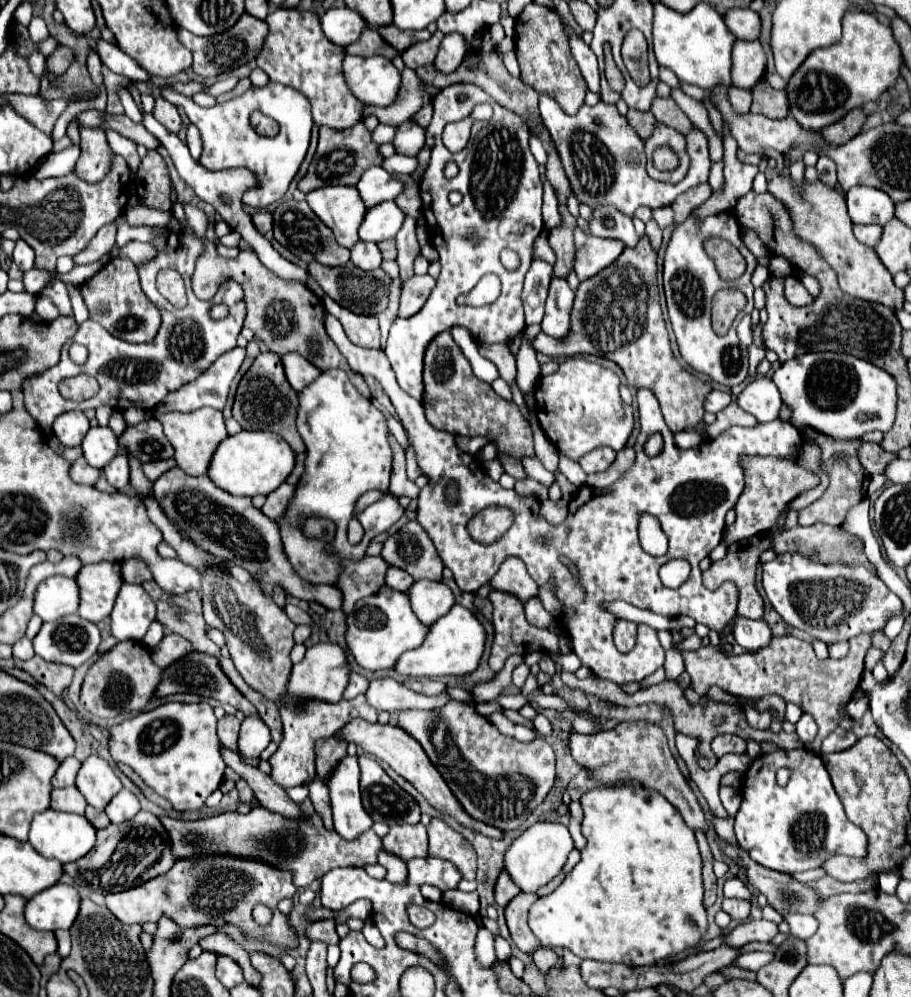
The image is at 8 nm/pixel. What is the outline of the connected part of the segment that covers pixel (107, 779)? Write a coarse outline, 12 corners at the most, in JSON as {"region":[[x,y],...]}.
{"region":[[99,756],[81,764],[75,786],[103,810],[123,788]]}

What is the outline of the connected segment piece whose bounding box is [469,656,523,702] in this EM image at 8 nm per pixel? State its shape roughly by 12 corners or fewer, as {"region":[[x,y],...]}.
{"region":[[511,656],[495,680],[475,684],[475,702],[491,702],[511,684],[511,672],[523,656]]}

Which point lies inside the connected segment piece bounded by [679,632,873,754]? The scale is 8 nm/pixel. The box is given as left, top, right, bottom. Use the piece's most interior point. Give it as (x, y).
(788, 667)

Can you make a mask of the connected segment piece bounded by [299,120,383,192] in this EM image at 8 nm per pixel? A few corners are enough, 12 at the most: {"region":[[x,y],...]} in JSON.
{"region":[[363,120],[347,130],[321,126],[299,190],[355,186],[383,164]]}

